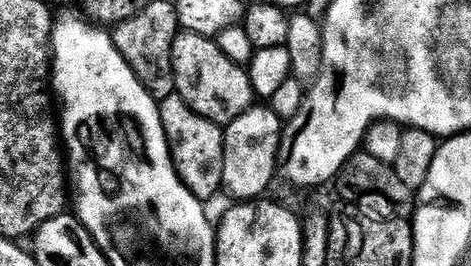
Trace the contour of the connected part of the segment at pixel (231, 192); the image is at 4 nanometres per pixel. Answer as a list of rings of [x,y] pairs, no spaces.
[[[254,106],[247,109],[235,122],[224,125],[225,153],[223,154],[223,182],[221,183],[224,195],[234,196],[232,199],[237,202],[253,202],[264,197],[277,172],[279,161],[277,151],[281,144],[283,122],[280,117],[273,113],[272,107]]]

